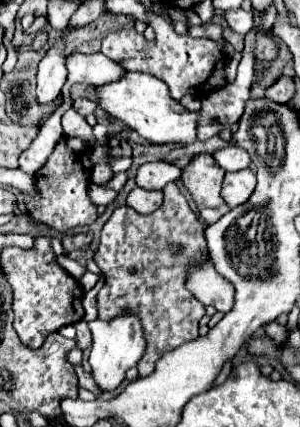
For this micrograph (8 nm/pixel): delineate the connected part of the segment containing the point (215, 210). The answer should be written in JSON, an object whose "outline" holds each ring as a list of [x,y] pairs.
{"outline":[[[211,153],[195,155],[183,169],[181,169],[181,183],[191,193],[199,219],[207,225],[221,219],[229,207],[221,199],[221,181],[225,171],[217,165]]]}

